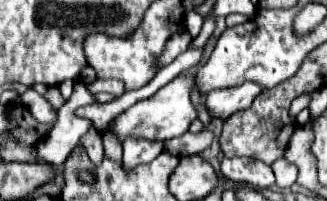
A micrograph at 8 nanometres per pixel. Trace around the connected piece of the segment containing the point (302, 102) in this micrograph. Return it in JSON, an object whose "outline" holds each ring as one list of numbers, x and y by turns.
{"outline":[[304,93,292,101,290,107,290,114,292,117,296,118,298,113,303,110,304,108,308,107,309,102,311,99,310,93]]}

